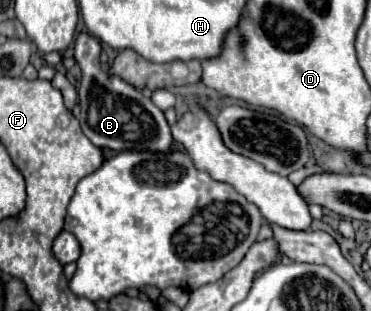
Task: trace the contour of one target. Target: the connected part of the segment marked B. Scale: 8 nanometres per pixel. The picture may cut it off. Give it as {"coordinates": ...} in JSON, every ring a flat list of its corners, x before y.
{"coordinates":[[76,32,74,58,82,68,80,80,80,126,88,140,98,148,110,150,148,150,168,152,172,144,170,128,164,112,152,104,140,90,124,82,122,78,110,76,100,68,100,40,86,32]]}

